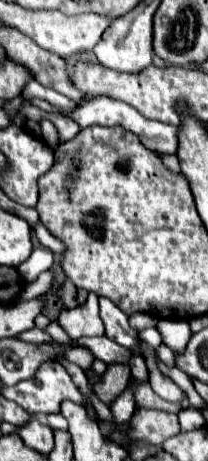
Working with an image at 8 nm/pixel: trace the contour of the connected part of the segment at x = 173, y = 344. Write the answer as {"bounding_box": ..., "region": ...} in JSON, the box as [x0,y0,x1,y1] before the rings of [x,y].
{"bounding_box":[158,320,190,352],"region":[[[158,320],[158,330],[162,334],[162,342],[170,346],[174,352],[182,352],[188,338],[190,338],[190,326],[184,320]]]}

